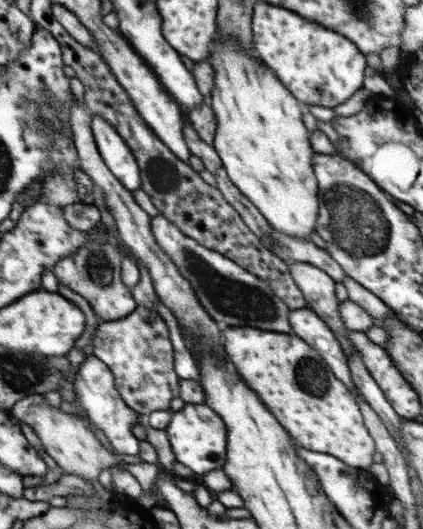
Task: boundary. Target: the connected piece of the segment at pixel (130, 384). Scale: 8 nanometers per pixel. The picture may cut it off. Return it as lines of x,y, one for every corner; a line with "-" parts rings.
136,307
136,310
122,319
106,321
99,325
92,344
92,353
109,367
115,379
115,388
130,409
138,415
148,416
154,411
171,411
171,401
180,395
181,379
174,372
174,350
170,341
167,321
162,316
152,309

